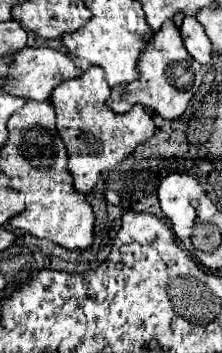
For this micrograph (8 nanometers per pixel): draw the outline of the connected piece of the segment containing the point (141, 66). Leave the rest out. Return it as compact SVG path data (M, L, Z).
M167 20L161 30L151 34L145 52L141 52L141 60L137 60L137 72L139 78L133 84L119 84L117 88L111 88L107 106L115 112L127 112L135 104L141 104L145 108L155 110L167 120L179 118L195 96L195 92L199 90L203 78L201 64L197 64L197 60L193 60L193 56L189 56L189 52L185 50L181 32L173 20Z

